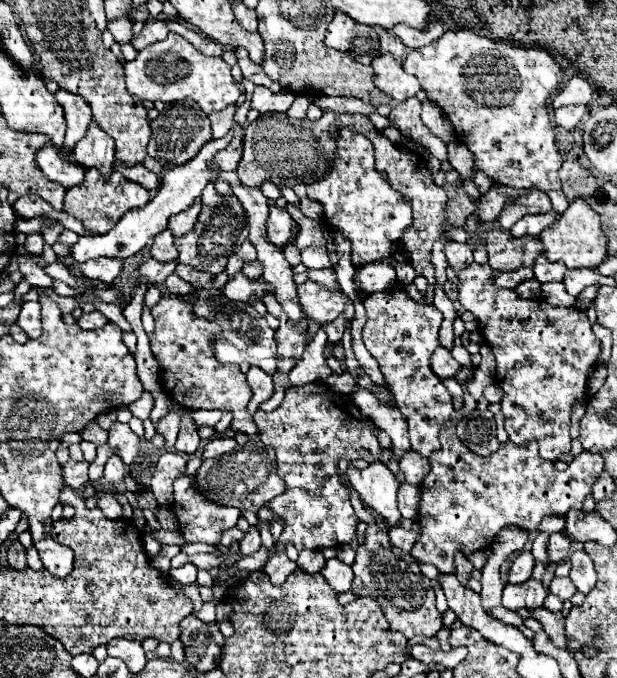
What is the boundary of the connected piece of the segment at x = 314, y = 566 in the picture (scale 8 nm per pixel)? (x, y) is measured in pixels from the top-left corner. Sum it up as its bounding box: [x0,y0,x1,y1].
[296,551,326,573]

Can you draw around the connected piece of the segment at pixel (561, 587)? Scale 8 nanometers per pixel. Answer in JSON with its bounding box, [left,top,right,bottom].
[550,577,576,601]

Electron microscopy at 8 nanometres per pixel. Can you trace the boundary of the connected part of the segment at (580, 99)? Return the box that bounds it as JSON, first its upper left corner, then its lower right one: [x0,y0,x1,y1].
[552,77,592,109]

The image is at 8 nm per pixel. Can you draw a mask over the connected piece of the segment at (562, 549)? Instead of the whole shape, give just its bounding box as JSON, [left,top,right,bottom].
[548,533,570,563]

